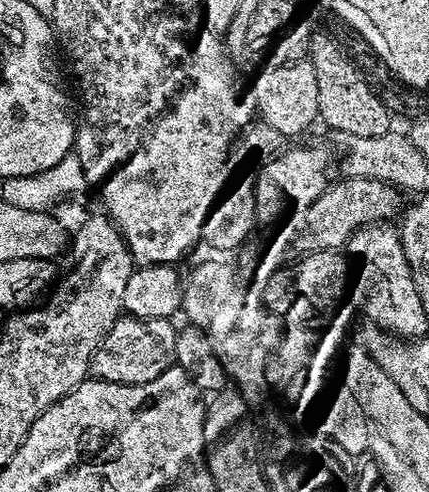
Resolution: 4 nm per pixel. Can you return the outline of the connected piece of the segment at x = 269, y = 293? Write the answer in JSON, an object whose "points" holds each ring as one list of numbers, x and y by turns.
{"points":[[337,250,304,255,272,273,270,280,261,288,260,298,272,314,279,315,287,323,315,329,325,328,329,324,326,322,337,313,346,295,345,258,347,256]]}

